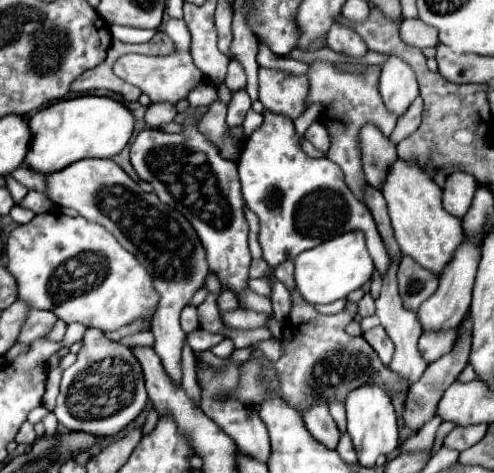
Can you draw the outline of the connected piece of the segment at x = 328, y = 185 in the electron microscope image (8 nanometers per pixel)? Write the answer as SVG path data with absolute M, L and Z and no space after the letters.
M271 111L263 113L265 123L245 143L237 161L241 193L249 209L259 217L259 245L269 267L277 267L299 253L317 247L345 231L363 231L367 251L373 257L375 269L385 275L389 267L387 249L377 233L369 209L351 195L343 181L343 171L327 157L311 159L299 147L299 135L293 121Z

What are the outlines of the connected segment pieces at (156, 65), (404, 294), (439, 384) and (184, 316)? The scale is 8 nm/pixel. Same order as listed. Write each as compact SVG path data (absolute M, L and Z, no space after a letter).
M169 19L165 25L165 33L173 39L175 51L165 57L147 57L147 55L123 55L115 61L113 71L123 81L139 87L143 93L151 97L151 103L179 103L181 99L187 99L189 91L195 89L199 83L205 81L205 73L201 73L189 53L191 45L191 33L187 29L187 23L183 19Z
M411 257L401 259L397 279L403 307L409 311L417 311L419 305L435 293L439 281L431 271L419 267Z
M467 317L467 319L459 325L459 329L457 329L457 339L455 339L453 349L451 349L447 355L443 355L441 359L437 359L435 363L431 363L431 365L425 369L423 377L419 379L419 383L415 383L415 387L409 389L407 405L405 405L405 413L403 413L407 427L411 427L411 429L417 431L417 429L423 427L425 421L429 421L431 417L435 417L435 407L437 407L441 395L443 395L445 389L459 377L459 373L461 373L463 367L467 365L467 361L469 361L469 351L471 351L471 317Z
M187 305L183 307L181 311L181 327L185 333L191 333L191 331L197 331L197 309Z

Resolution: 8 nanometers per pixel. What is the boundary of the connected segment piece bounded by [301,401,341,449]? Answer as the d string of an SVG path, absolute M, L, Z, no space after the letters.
M315 401L313 405L309 405L303 413L301 413L303 421L305 421L305 427L307 431L319 441L323 443L325 447L329 449L335 449L337 443L339 443L339 429L329 413L329 407L325 401Z

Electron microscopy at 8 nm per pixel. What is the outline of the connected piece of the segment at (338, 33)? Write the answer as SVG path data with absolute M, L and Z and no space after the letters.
M333 23L333 27L329 29L327 47L349 57L363 57L367 53L367 45L363 43L363 39L353 29L341 23Z

